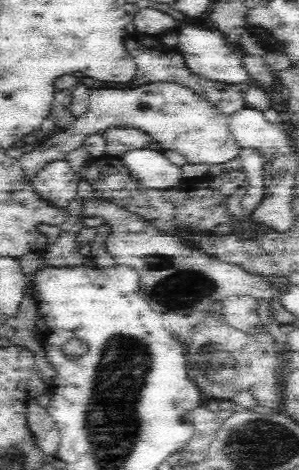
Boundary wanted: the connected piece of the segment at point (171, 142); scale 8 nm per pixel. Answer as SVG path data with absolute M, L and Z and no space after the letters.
M162 82L129 89L90 88L88 111L72 127L51 130L48 139L18 159L23 176L31 181L47 163L64 160L70 151L82 147L89 135L102 133L116 124L144 131L163 149L184 155L185 163L190 165L220 165L236 159L241 150L230 131L229 116L186 86Z

